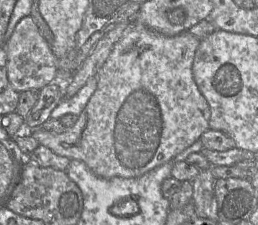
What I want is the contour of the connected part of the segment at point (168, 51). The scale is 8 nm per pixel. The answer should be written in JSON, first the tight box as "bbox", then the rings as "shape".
{"bbox":[26,19,210,178],"shape":[[[132,19],[128,29],[125,31],[121,39],[114,45],[109,57],[98,71],[96,90],[90,97],[84,110],[78,116],[78,120],[75,125],[71,128],[66,128],[65,132],[59,134],[43,129],[26,131],[30,131],[30,135],[36,139],[39,144],[48,147],[54,153],[67,157],[71,160],[77,159],[83,161],[95,175],[102,178],[136,178],[157,167],[160,167],[161,165],[171,161],[176,155],[190,147],[197,140],[200,140],[202,134],[210,129],[210,108],[205,97],[198,89],[192,71],[195,53],[200,42],[201,40],[191,34],[189,31],[184,31],[175,36],[165,36]]]}

